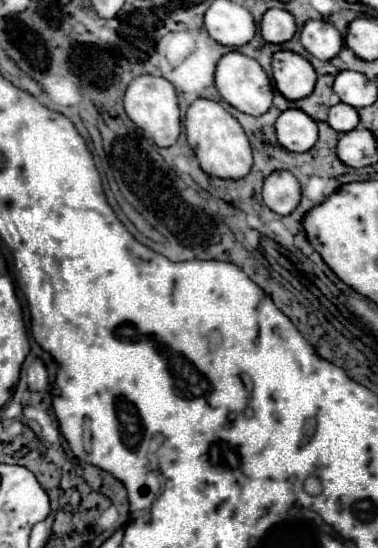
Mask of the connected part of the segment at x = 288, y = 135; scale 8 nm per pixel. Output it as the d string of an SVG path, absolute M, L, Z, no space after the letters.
M285 110L277 122L277 140L291 152L307 152L317 142L317 124L303 110Z

